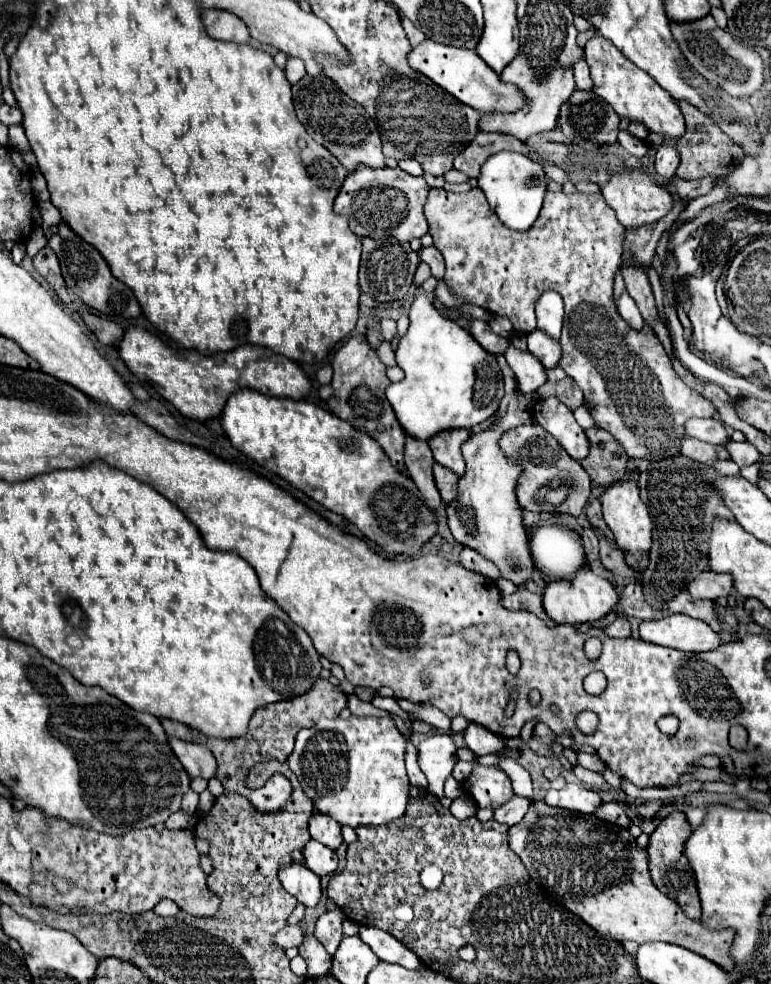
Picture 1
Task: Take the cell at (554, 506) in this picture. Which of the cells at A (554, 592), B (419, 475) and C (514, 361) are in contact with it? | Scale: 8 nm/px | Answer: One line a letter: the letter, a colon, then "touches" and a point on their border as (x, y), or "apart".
A: apart
B: apart
C: apart

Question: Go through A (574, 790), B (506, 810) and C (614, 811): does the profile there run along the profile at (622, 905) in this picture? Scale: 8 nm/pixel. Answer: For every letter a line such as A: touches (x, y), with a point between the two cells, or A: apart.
A: touches (564, 808)
B: touches (522, 817)
C: touches (609, 821)

